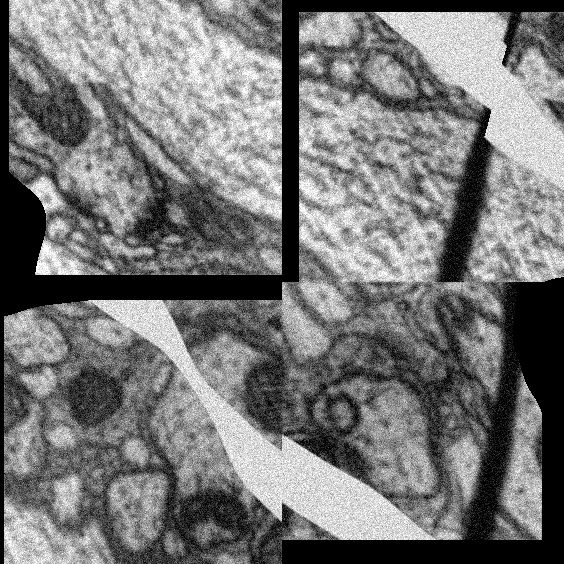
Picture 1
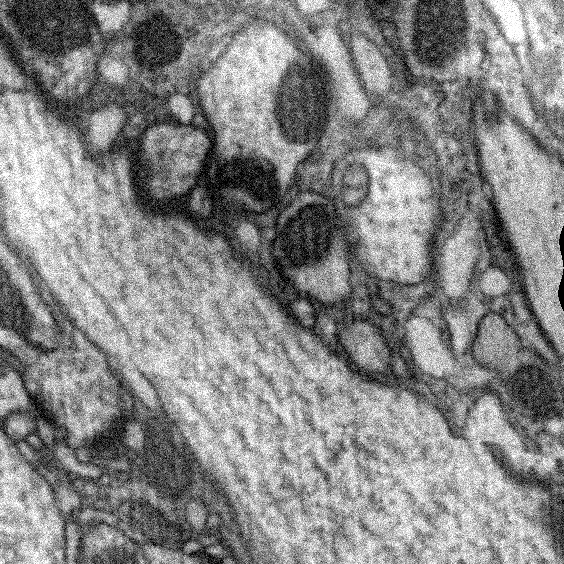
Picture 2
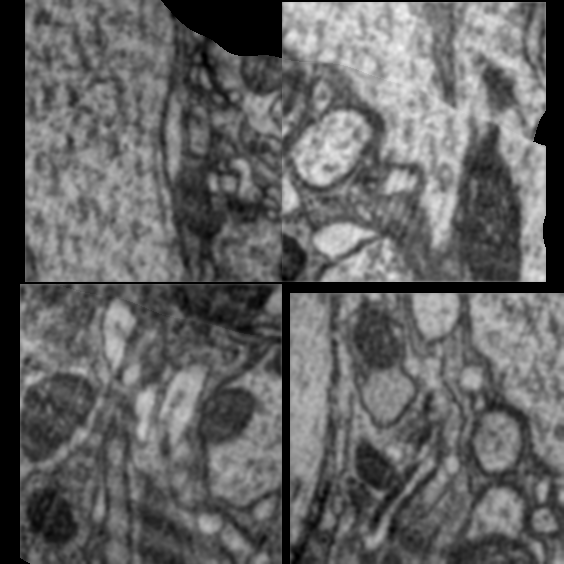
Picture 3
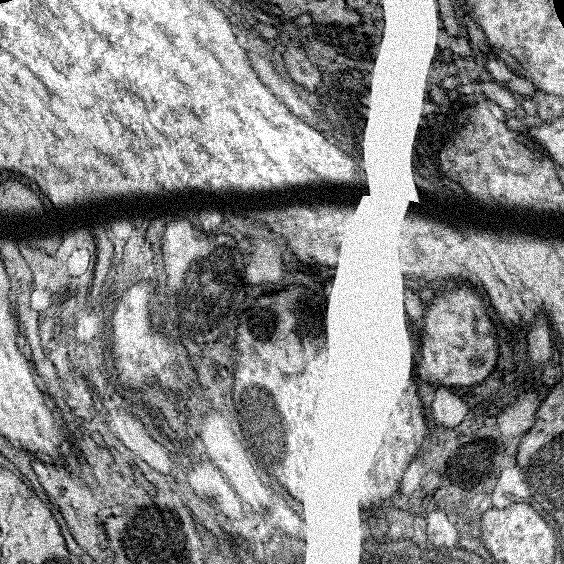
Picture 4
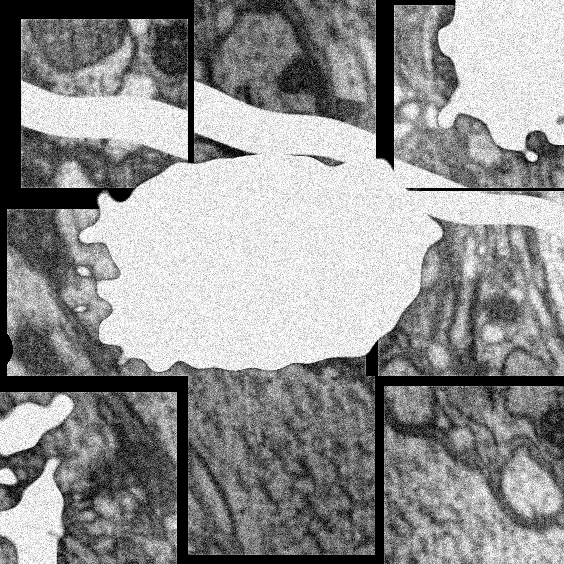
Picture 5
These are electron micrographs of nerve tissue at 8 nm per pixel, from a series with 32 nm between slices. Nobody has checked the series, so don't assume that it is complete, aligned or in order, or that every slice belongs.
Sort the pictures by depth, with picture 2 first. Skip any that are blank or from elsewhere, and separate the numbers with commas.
2, 1, 4, 5, 3

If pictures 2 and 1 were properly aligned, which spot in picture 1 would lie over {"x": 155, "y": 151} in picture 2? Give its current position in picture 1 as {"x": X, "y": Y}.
{"x": 122, "y": 502}

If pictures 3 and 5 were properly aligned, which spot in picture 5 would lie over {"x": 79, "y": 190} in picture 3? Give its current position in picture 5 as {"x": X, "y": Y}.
{"x": 268, "y": 399}

